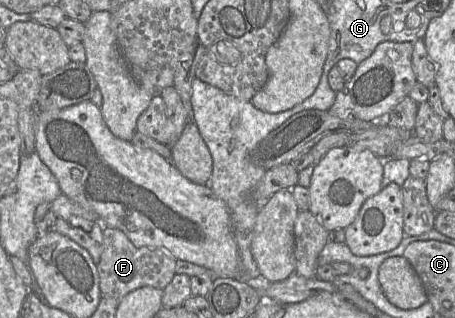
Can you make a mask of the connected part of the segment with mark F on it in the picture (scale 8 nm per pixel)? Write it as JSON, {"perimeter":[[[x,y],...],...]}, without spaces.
{"perimeter":[[[104,227],[103,252],[96,266],[101,295],[119,302],[128,293],[141,287],[163,290],[175,275],[175,264],[176,259],[167,252],[149,247],[136,247],[121,230]]]}

